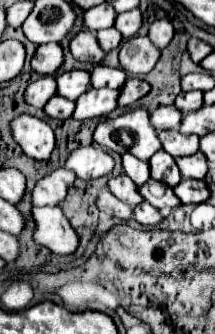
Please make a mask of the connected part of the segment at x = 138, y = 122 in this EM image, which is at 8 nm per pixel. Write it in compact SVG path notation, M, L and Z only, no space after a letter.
M134 109L116 119L98 123L94 141L110 151L116 151L120 155L132 153L144 161L162 149L162 143L156 129L150 125L150 113L146 109Z

